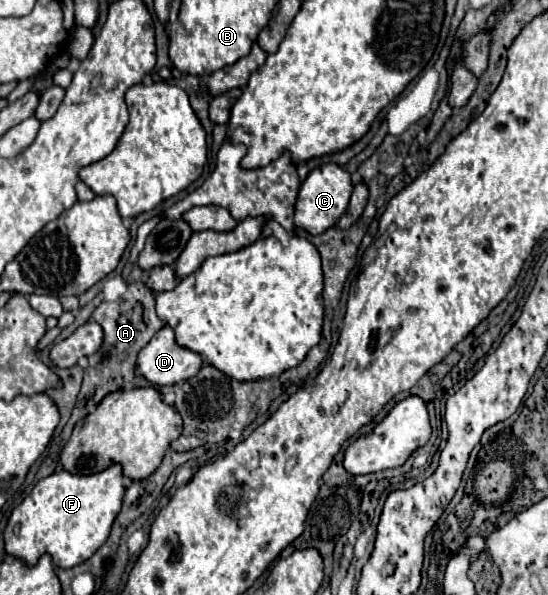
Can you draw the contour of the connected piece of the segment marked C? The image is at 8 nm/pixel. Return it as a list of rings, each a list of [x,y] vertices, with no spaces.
[[[325,163],[317,169],[313,169],[307,179],[301,183],[299,195],[297,195],[297,203],[295,203],[295,227],[301,227],[305,231],[309,231],[311,235],[321,235],[327,229],[331,229],[339,217],[345,213],[347,205],[349,205],[349,197],[351,197],[353,185],[351,185],[351,177],[349,173],[335,165],[335,163]]]

